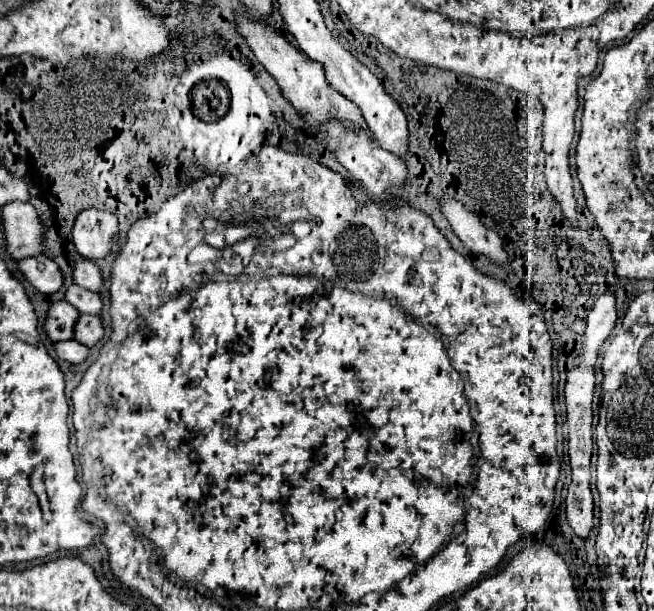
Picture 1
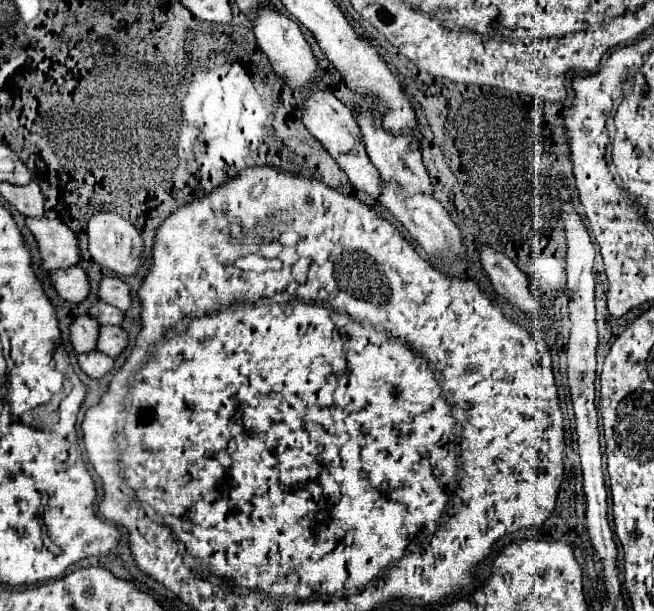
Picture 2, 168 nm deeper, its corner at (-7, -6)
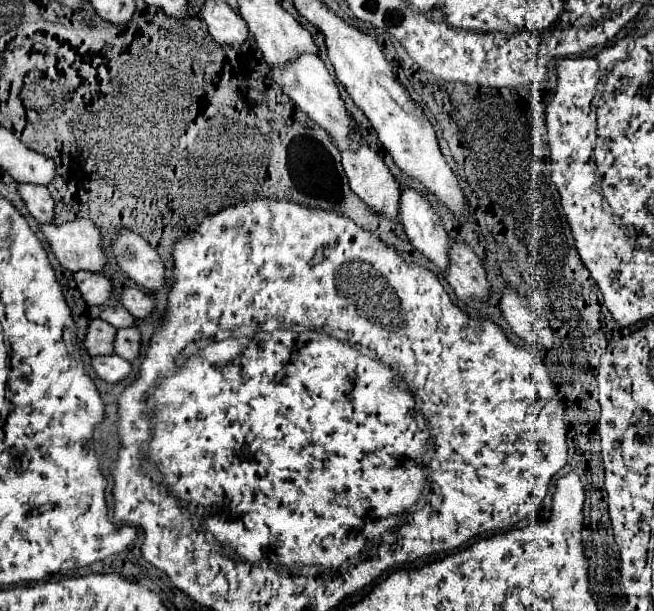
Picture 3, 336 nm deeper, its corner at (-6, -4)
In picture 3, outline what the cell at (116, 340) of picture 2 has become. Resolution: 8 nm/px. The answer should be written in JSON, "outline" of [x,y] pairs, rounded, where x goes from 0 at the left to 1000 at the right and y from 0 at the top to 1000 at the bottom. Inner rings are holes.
{"outline":[[[202,535],[202,538],[183,538],[177,548],[177,561],[174,561],[174,578],[190,584],[193,591],[205,591],[214,578],[214,538]]]}

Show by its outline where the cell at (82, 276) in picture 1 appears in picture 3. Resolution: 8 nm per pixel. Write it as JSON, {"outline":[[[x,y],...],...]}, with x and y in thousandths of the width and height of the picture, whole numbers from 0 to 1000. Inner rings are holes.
{"outline":[[[196,470],[190,473],[183,496],[208,519],[208,522],[226,522],[229,512],[235,509],[239,496],[235,486],[226,480],[217,480],[211,470]]]}

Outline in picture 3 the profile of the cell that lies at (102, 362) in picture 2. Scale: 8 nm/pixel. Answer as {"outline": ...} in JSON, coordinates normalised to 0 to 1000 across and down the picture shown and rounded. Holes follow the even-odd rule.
{"outline":[[[159,581],[159,584],[144,584],[141,601],[150,610],[153,620],[165,627],[183,627],[199,617],[202,610],[202,594],[180,584],[180,581]]]}

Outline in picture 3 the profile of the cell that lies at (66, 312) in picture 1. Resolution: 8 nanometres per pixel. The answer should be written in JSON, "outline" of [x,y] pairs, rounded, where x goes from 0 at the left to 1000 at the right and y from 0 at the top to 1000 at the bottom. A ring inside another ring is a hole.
{"outline":[[[141,522],[131,545],[131,568],[141,584],[147,581],[171,581],[174,578],[174,552],[177,535],[162,529],[159,522]]]}

